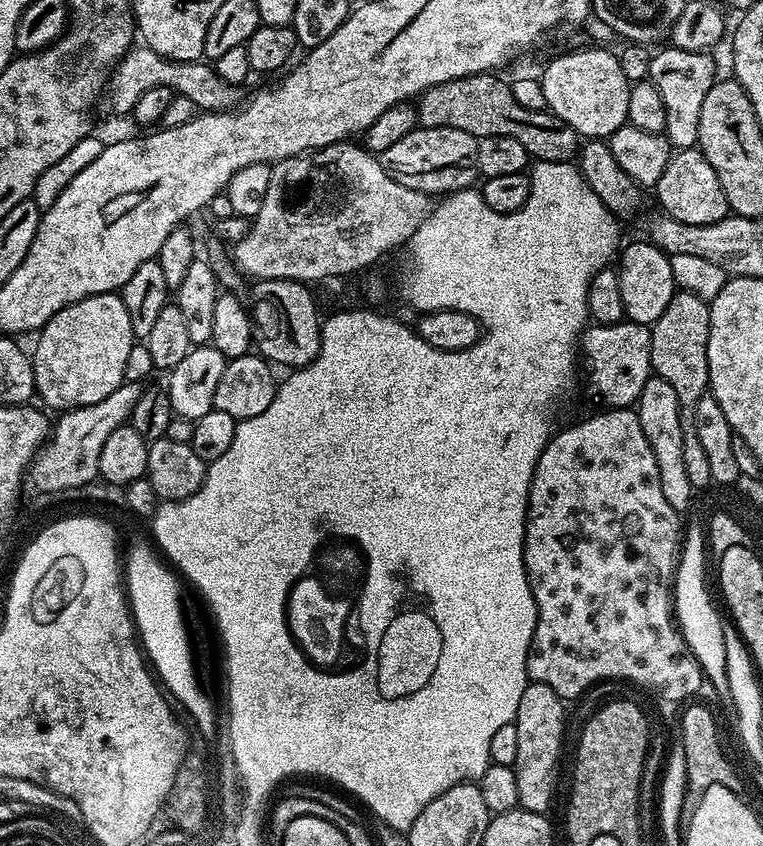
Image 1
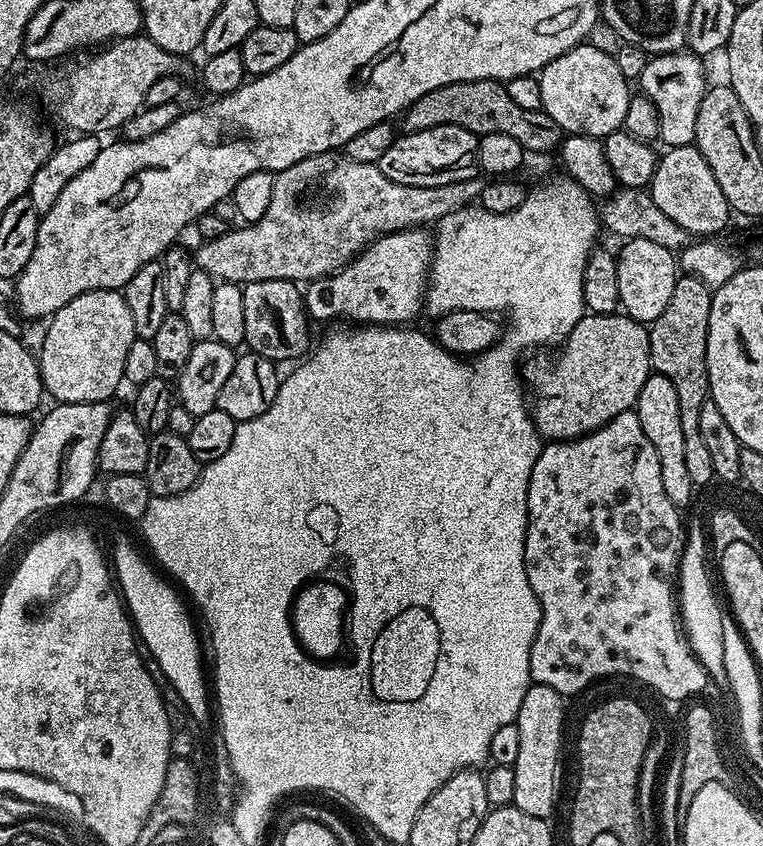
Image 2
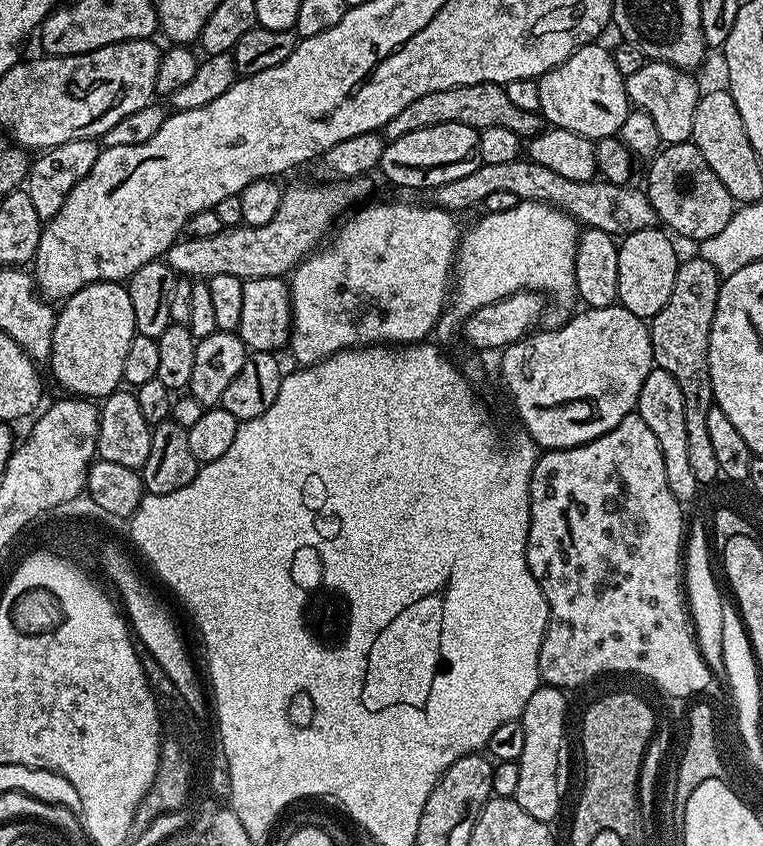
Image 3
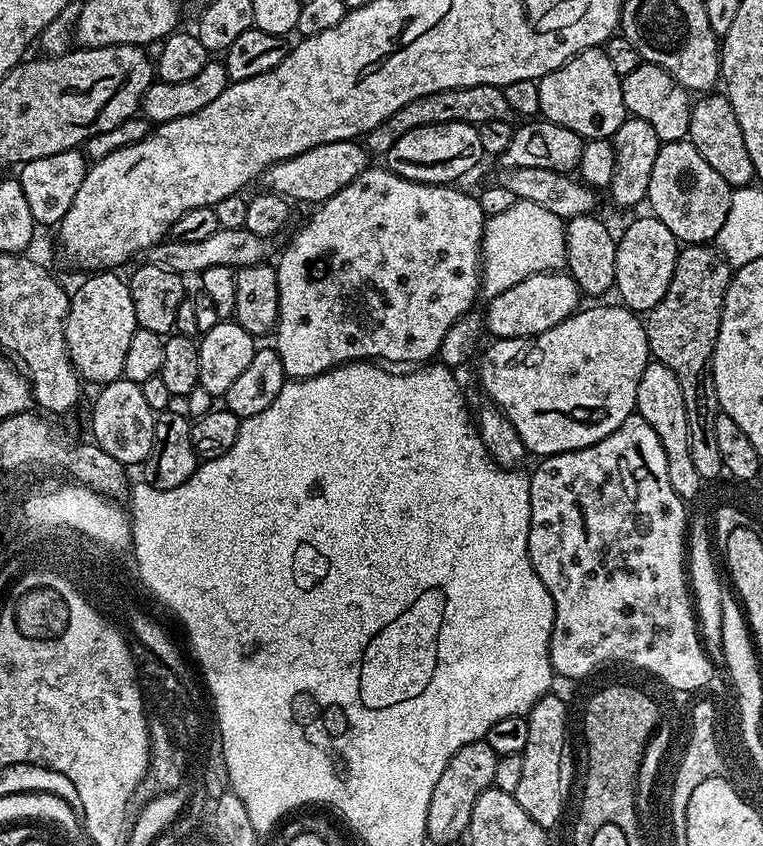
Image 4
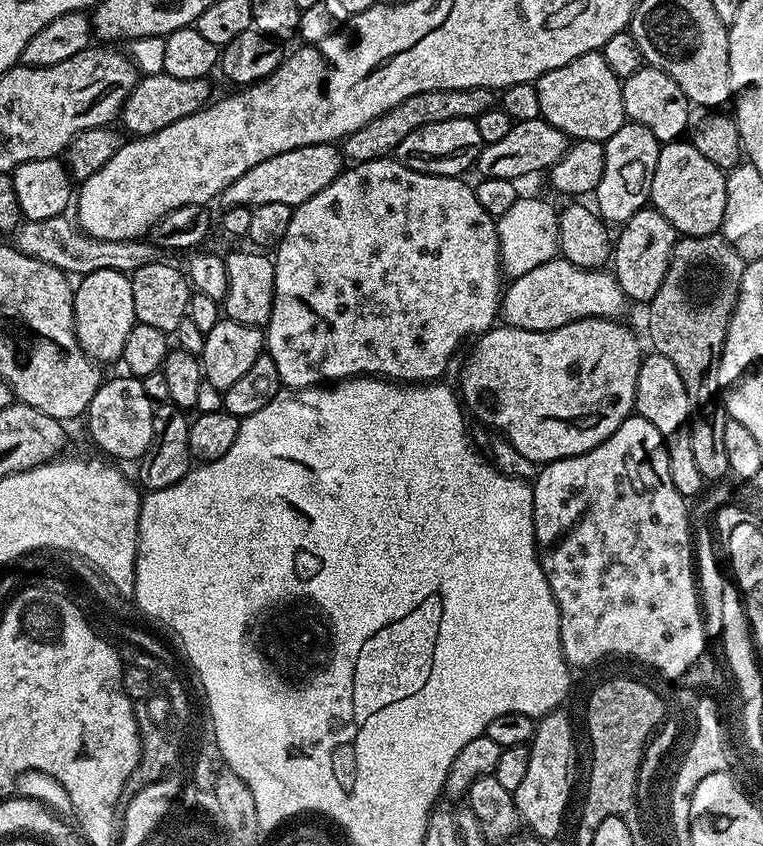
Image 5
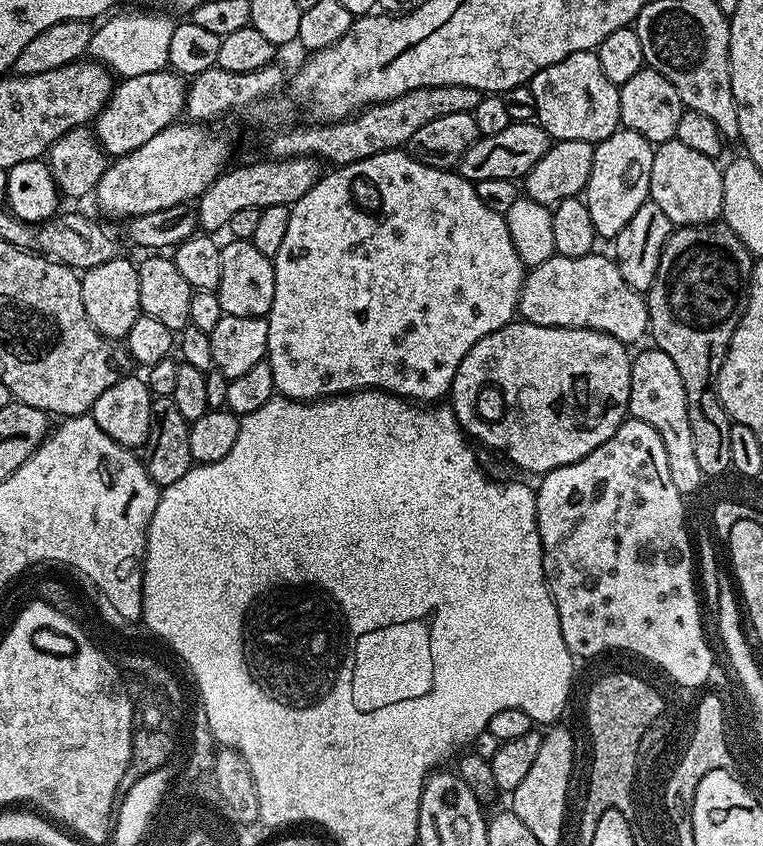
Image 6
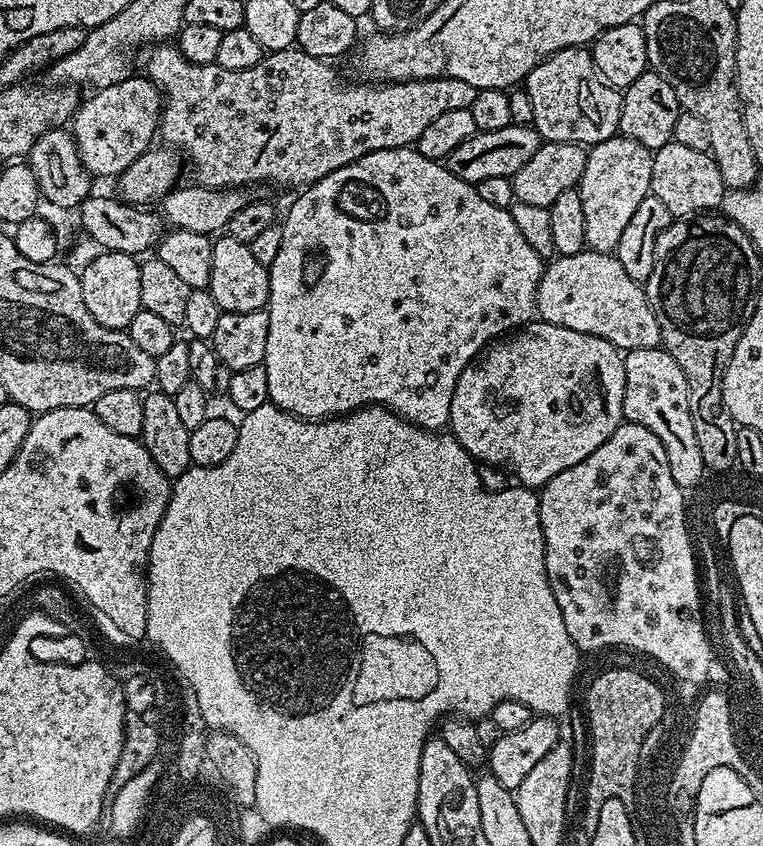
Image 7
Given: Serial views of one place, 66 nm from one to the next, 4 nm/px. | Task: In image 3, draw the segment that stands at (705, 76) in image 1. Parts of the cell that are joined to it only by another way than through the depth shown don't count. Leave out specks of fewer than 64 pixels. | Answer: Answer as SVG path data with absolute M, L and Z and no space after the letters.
M648 60L642 70L626 77L624 85L628 91L628 103L633 109L650 114L654 127L665 145L686 144L692 139L694 110L702 95L691 71L676 68L661 60Z

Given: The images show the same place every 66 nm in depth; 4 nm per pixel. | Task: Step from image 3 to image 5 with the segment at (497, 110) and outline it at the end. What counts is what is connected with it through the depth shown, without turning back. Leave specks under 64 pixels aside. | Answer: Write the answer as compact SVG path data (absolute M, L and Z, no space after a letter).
M455 88L454 90L430 90L426 94L414 94L386 114L366 122L358 130L351 132L342 141L342 151L349 161L361 164L367 160L382 160L395 153L398 142L406 138L418 126L430 126L430 122L447 122L449 118L475 120L486 110L494 107L494 92L490 88Z

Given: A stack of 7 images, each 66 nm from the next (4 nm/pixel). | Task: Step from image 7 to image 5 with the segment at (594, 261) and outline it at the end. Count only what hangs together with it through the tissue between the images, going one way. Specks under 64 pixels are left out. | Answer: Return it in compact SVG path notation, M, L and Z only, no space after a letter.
M563 258L542 262L534 270L515 277L512 284L503 289L500 316L509 328L521 328L531 332L554 330L587 316L600 316L604 320L623 317L624 307L630 304L622 286L618 286L611 271L599 268L579 268Z

